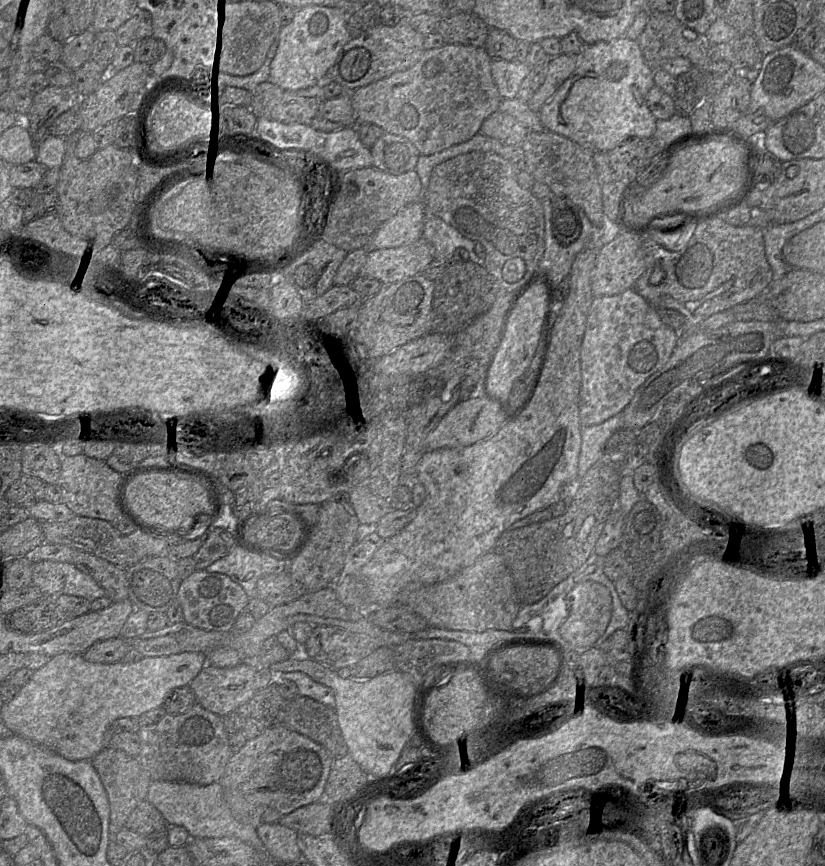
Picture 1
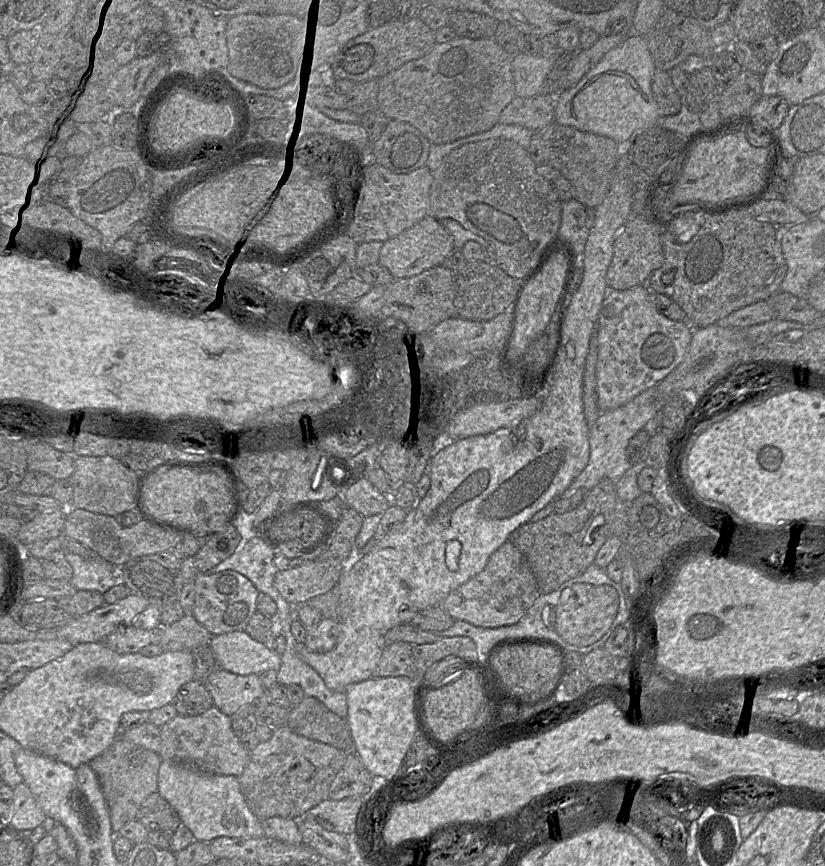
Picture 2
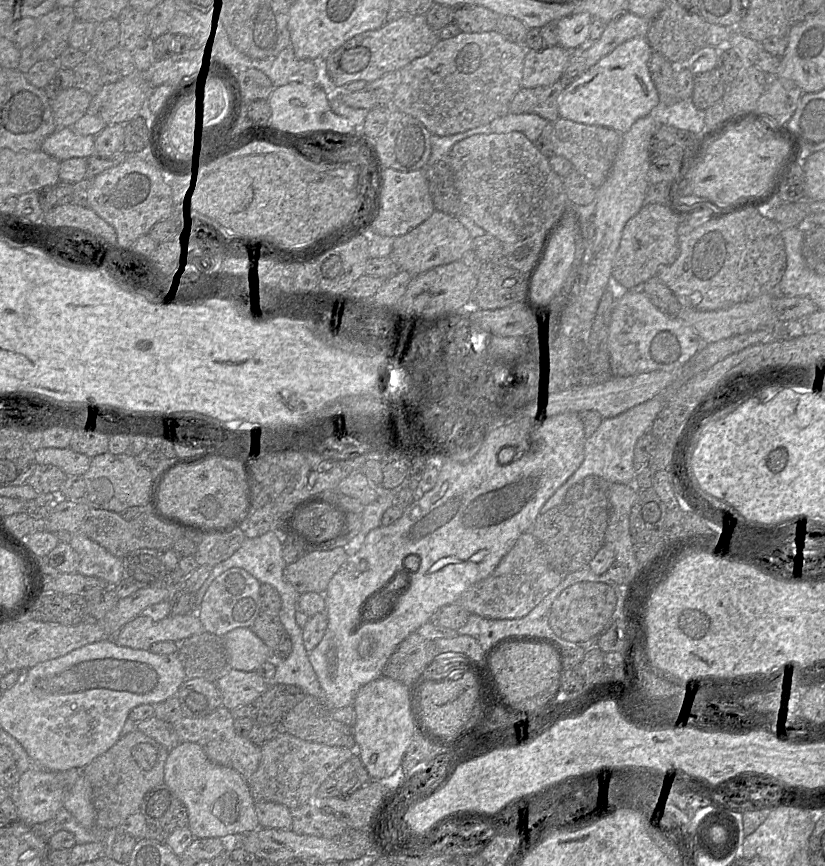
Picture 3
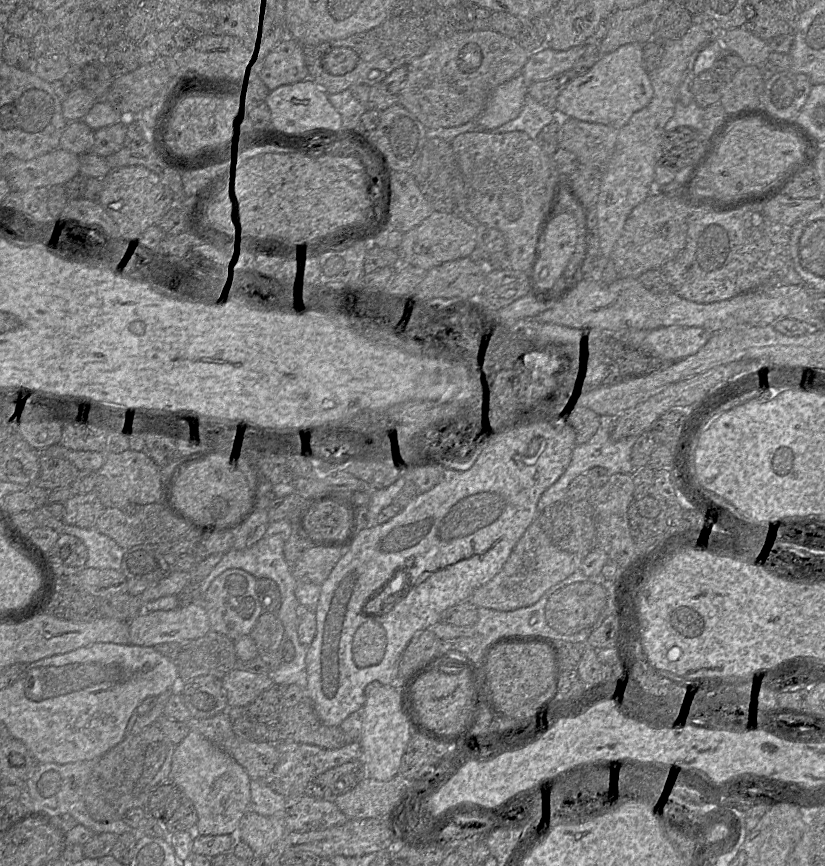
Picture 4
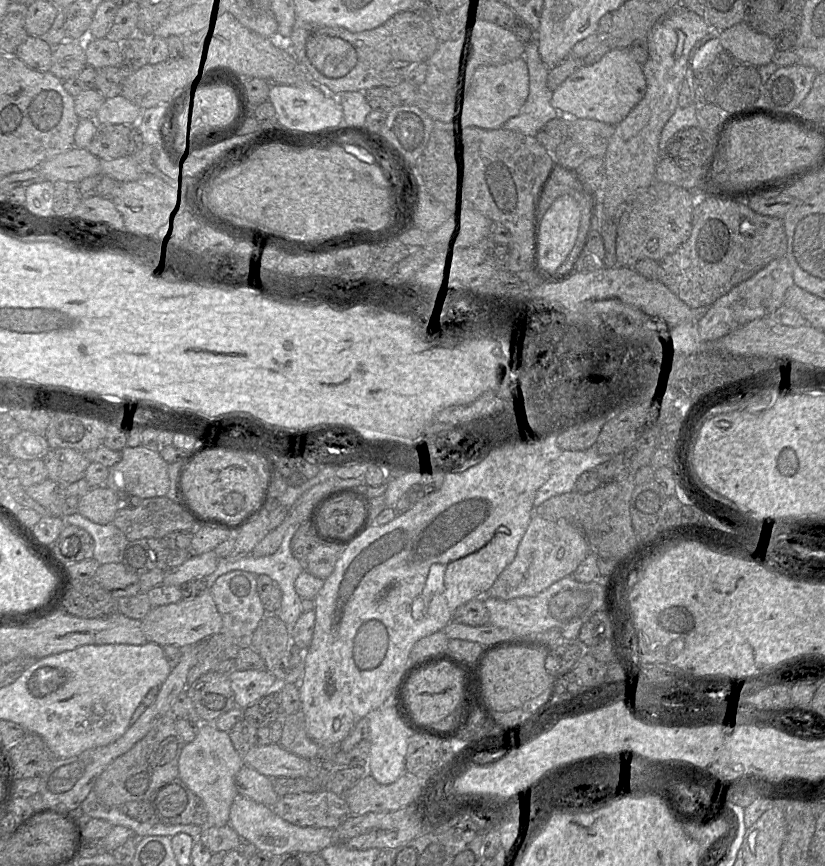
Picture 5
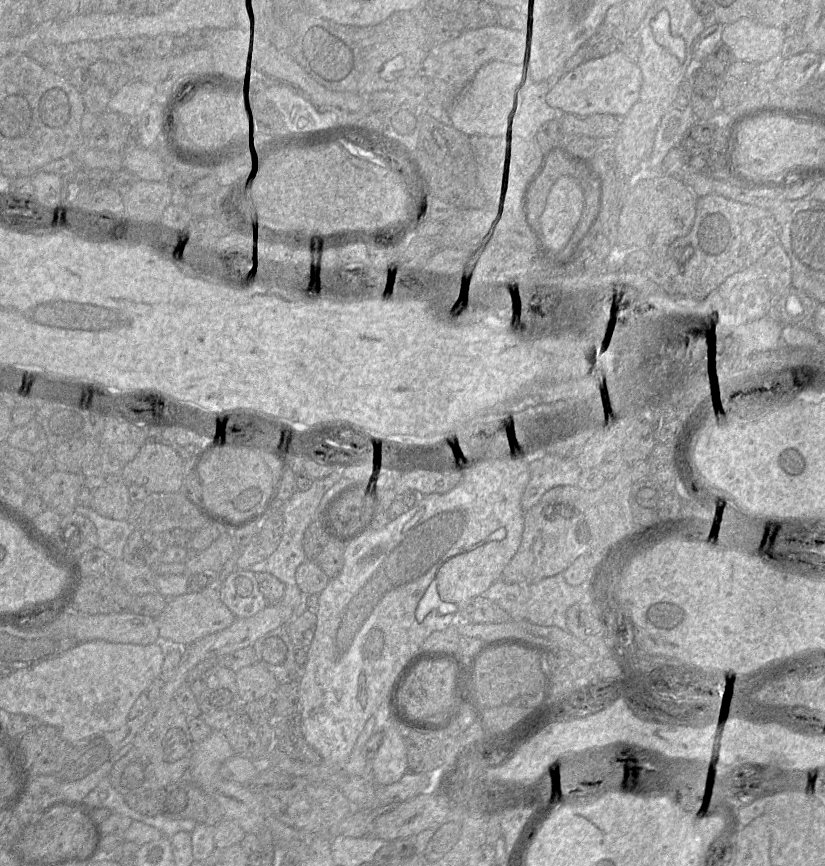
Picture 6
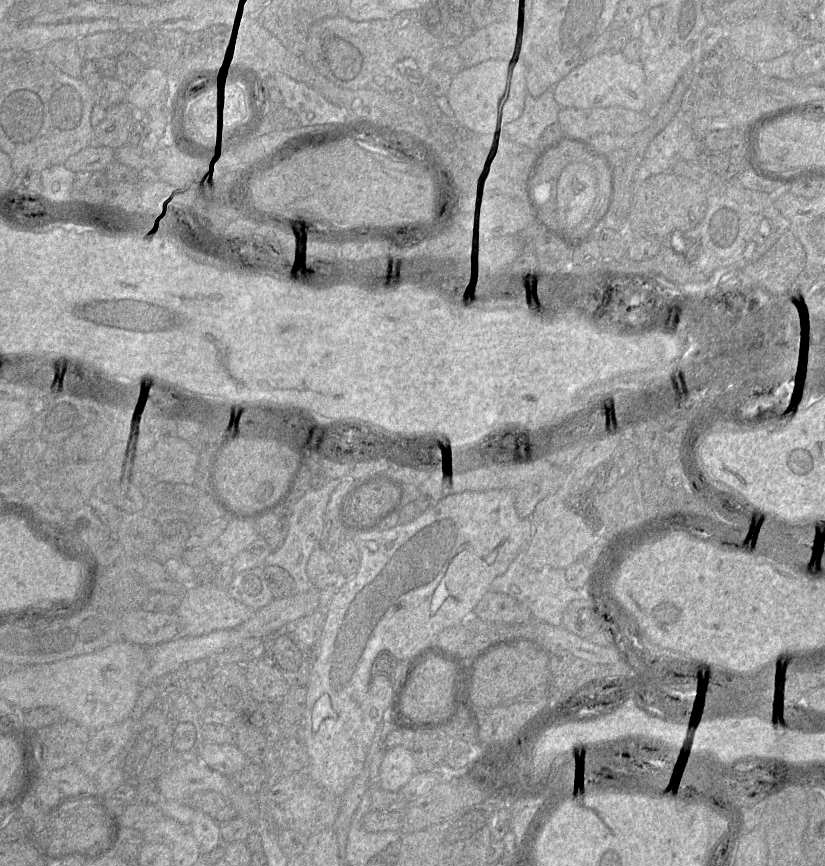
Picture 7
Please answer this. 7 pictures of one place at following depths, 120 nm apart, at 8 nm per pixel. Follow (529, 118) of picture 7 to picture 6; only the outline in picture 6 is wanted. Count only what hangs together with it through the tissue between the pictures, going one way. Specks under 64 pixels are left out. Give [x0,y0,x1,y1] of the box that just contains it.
[506,43,564,139]

